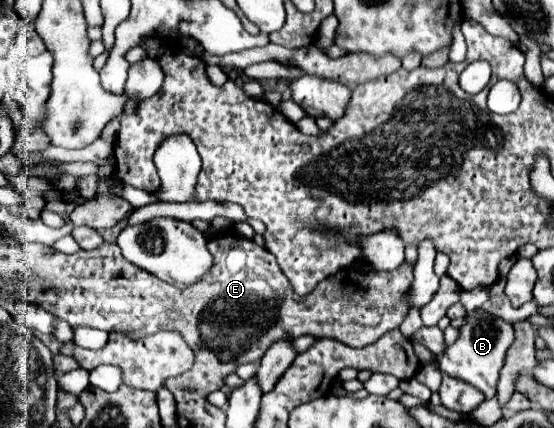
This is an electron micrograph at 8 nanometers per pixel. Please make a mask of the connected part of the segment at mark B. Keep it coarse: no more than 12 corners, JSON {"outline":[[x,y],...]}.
{"outline":[[467,316],[441,372],[495,396],[513,326]]}

